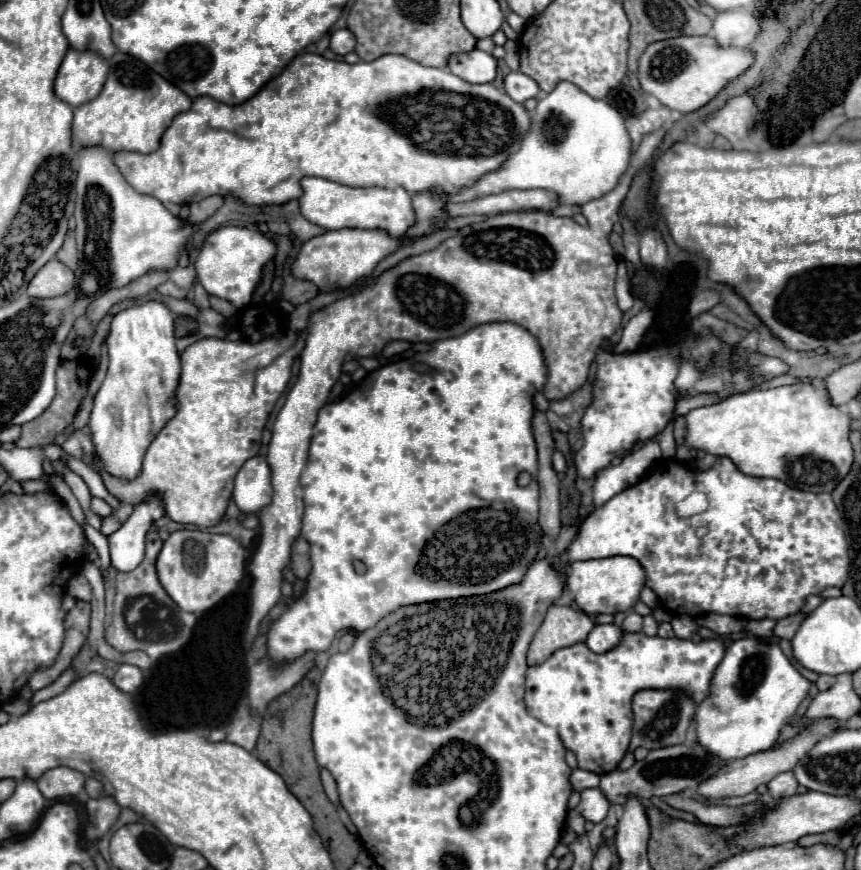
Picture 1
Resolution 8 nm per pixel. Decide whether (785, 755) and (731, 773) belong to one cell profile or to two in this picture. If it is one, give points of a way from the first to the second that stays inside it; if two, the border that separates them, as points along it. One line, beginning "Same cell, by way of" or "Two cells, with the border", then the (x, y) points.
Same cell, by way of (758, 770)

